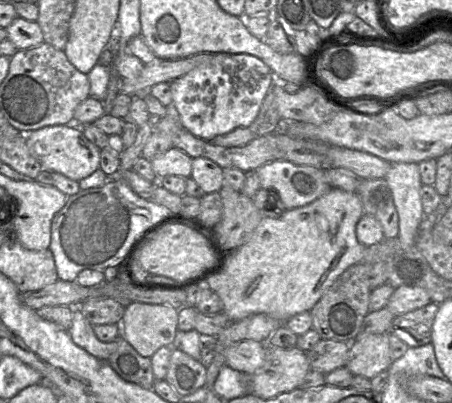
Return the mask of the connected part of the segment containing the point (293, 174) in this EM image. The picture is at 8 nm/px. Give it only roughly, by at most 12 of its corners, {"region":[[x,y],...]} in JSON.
{"region":[[275,160],[257,169],[260,187],[287,210],[331,188],[324,170]]}

